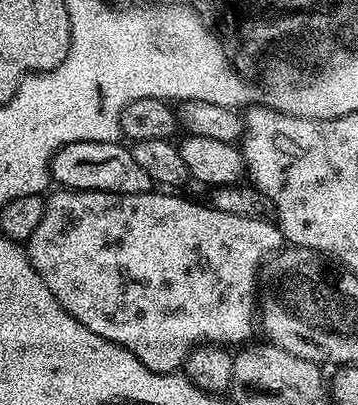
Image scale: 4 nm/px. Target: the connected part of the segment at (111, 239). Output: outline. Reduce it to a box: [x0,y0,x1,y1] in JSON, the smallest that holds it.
[25,188,284,373]

